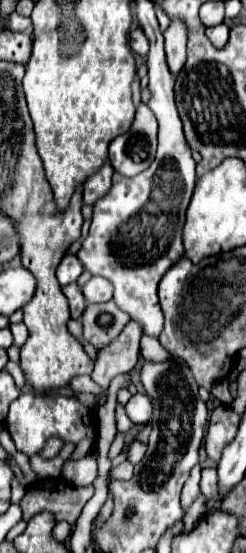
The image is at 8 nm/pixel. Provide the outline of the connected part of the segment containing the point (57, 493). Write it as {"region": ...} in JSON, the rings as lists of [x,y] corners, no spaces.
{"region":[[[45,478],[31,484],[31,490],[25,492],[21,500],[23,520],[47,510],[55,514],[57,520],[67,520],[75,524],[85,502],[93,496],[93,486],[75,488],[61,478]]]}

